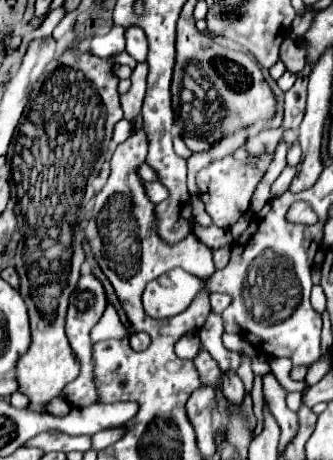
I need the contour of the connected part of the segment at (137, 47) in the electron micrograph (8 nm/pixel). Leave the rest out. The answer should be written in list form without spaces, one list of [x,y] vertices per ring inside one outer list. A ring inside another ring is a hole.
[[[130,26],[126,30],[126,52],[136,60],[136,62],[146,62],[146,52],[148,52],[148,42],[146,36],[140,28]]]

